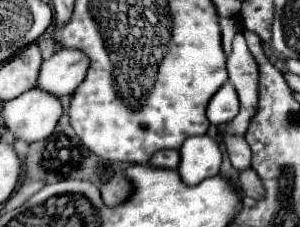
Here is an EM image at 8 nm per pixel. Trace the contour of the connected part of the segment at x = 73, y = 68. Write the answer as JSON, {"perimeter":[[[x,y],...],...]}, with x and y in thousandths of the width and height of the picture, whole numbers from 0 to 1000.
{"perimeter":[[[200,216],[153,260],[127,322],[120,383],[167,401],[173,419],[233,419],[280,348],[293,313],[293,251],[253,216]]]}

